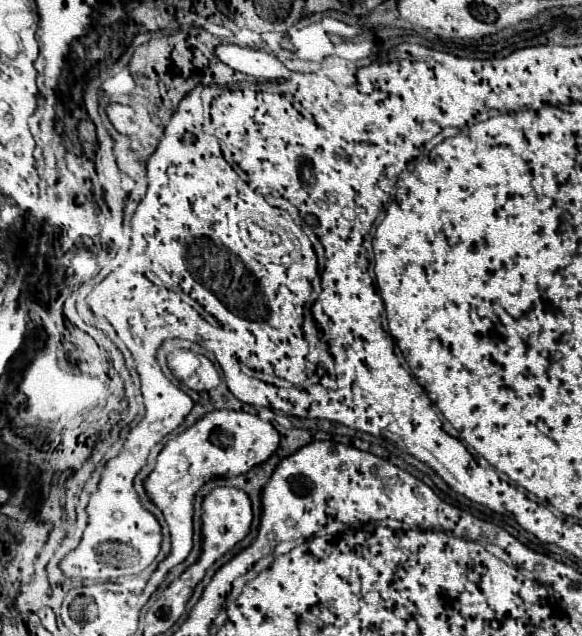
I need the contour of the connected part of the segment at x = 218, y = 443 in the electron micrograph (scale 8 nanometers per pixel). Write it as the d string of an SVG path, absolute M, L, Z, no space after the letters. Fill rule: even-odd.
M214 410L214 412L208 412L204 418L200 418L196 424L192 424L190 428L186 428L184 432L180 432L178 436L174 436L158 454L158 460L152 468L152 472L148 474L144 486L152 498L152 502L162 510L164 514L164 520L166 524L172 528L170 532L170 552L168 556L158 564L158 570L152 574L152 578L148 580L148 590L156 592L156 588L160 586L162 582L162 576L160 572L168 572L172 566L180 564L182 560L186 560L186 556L190 554L192 550L192 502L194 502L194 494L213 477L229 476L229 472L232 472L234 476L236 474L244 474L248 472L252 466L260 464L260 462L266 462L272 452L278 448L278 442L280 442L280 434L278 430L270 424L270 422L264 422L260 420L258 416L250 414L250 412L232 412L232 410Z

